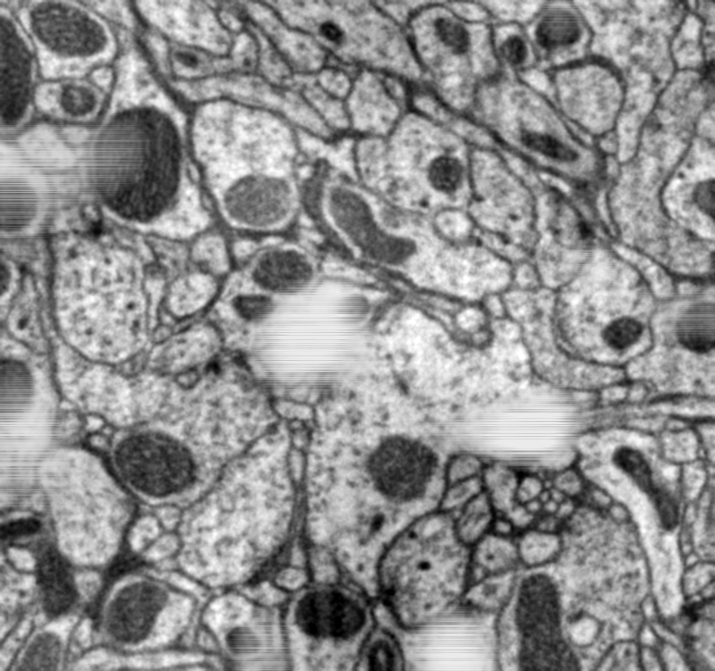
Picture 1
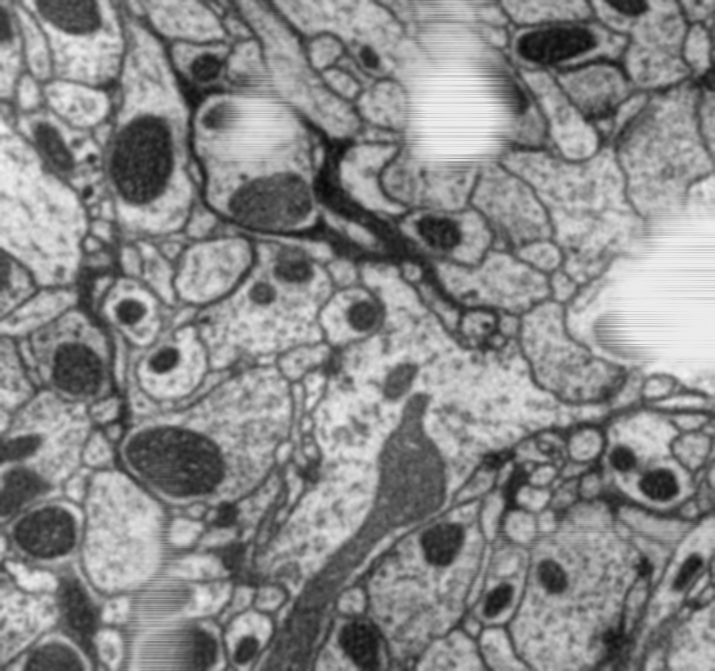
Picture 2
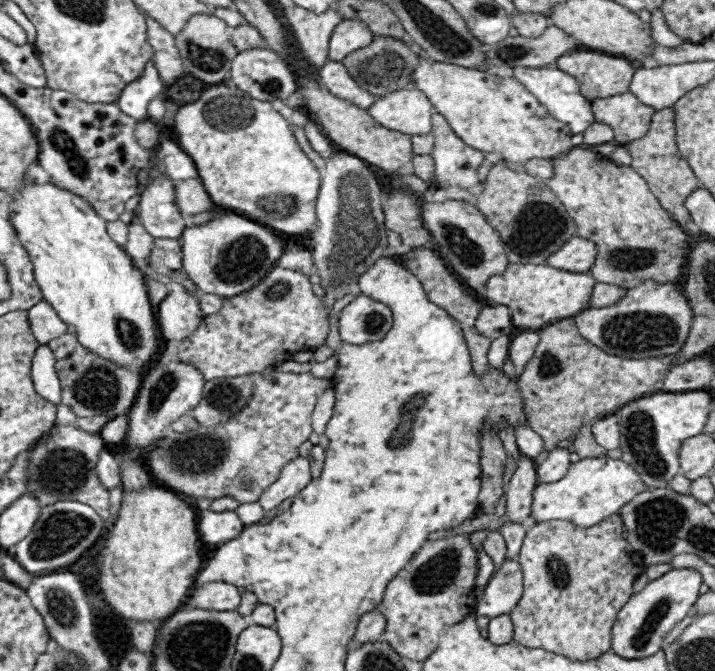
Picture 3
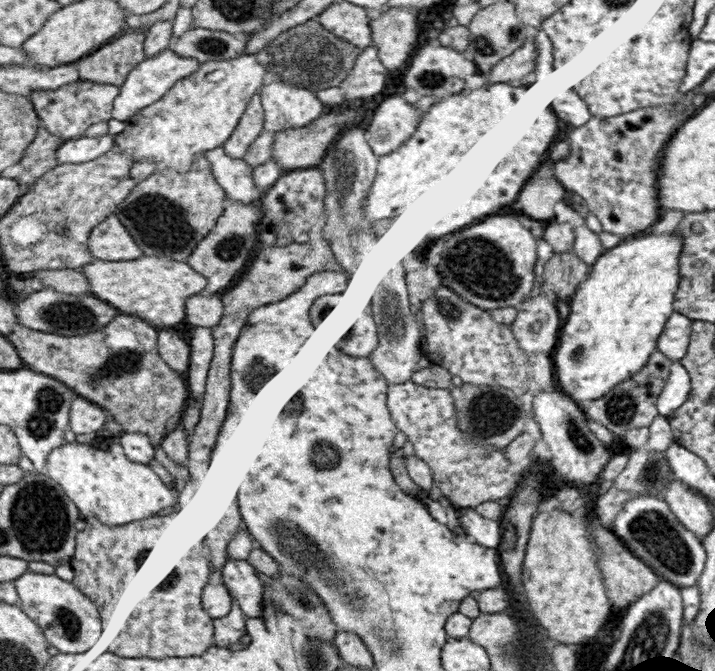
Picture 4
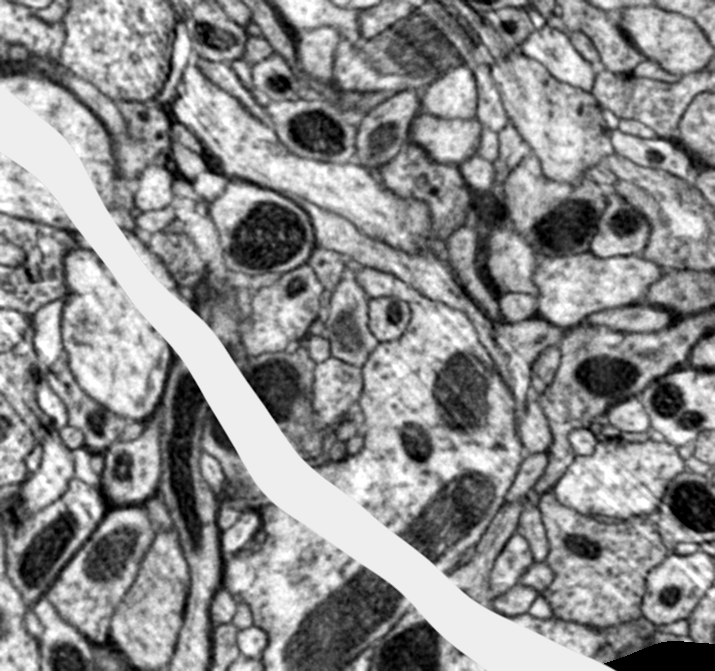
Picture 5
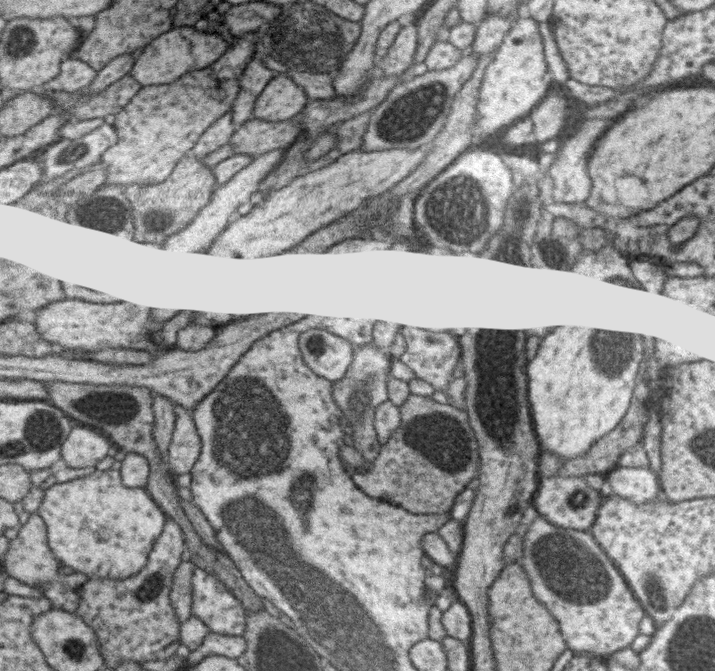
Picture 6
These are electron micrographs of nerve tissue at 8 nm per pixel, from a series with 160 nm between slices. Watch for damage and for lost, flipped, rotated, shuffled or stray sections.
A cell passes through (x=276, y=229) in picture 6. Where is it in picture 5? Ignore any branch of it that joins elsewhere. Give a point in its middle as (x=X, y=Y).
(x=248, y=147)

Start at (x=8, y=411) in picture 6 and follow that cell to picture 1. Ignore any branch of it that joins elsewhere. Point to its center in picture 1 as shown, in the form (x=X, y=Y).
(x=628, y=465)

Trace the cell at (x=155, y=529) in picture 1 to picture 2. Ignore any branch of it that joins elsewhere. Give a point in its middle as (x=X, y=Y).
(x=183, y=534)

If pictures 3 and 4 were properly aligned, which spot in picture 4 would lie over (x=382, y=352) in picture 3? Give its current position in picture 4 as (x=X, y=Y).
(x=342, y=361)

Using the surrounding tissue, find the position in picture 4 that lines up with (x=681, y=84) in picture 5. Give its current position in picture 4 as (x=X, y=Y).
(x=35, y=87)

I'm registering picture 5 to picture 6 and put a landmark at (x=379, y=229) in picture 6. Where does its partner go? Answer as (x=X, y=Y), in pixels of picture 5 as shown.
(x=351, y=253)

